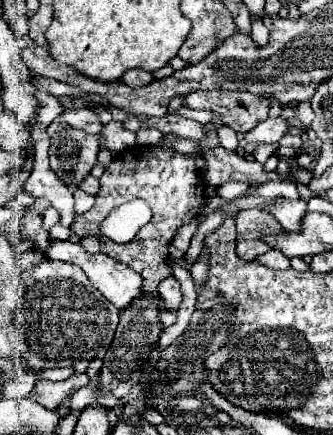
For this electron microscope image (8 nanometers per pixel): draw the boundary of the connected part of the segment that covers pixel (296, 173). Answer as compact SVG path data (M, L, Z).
M291 165L289 167L289 173L287 173L289 181L293 183L301 183L301 185L309 185L311 179L313 179L313 169L305 169L305 167L299 167L299 165Z

